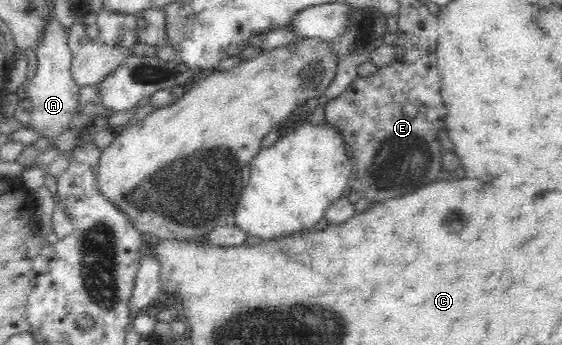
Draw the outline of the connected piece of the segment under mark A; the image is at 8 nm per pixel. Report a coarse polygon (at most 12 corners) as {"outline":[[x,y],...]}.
{"outline":[[54,17],[34,49],[23,127],[56,141],[79,124],[65,28]]}

